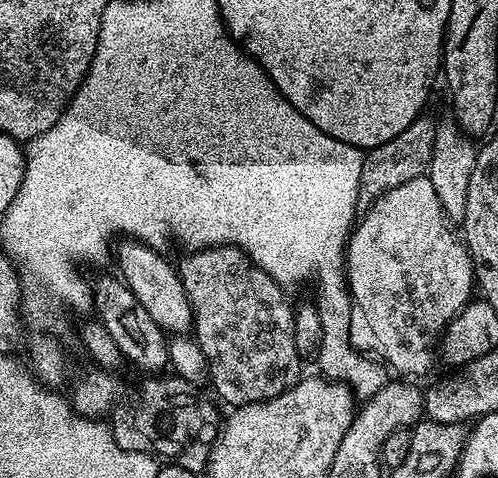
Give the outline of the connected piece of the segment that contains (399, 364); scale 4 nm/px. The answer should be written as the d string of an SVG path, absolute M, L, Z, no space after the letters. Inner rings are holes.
M423 175L376 198L352 227L351 239L347 241L345 279L351 294L351 345L357 352L378 358L388 369L400 372L403 378L423 376L434 364L436 366L437 341L451 320L470 304L471 291L474 293L477 288L475 263L467 245L456 233L455 236L451 233L447 223L449 217L437 198L437 190L433 190L430 178Z

